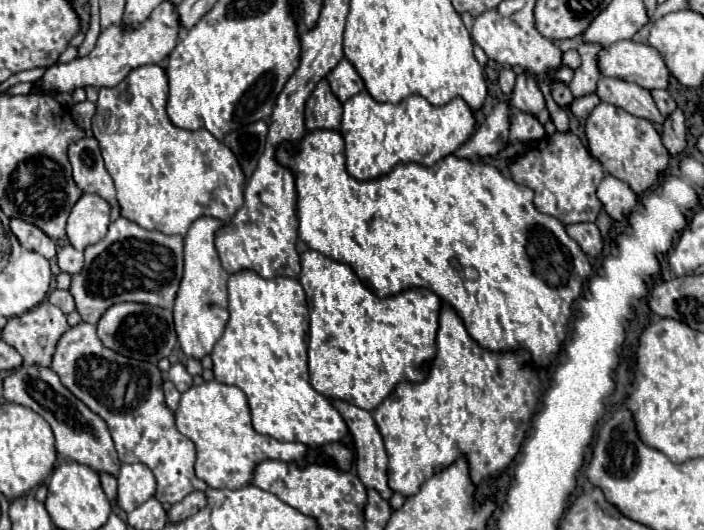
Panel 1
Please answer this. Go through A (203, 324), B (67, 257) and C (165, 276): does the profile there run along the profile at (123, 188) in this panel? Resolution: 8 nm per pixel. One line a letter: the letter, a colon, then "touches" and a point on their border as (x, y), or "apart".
A: touches (205, 215)
B: apart
C: touches (150, 229)

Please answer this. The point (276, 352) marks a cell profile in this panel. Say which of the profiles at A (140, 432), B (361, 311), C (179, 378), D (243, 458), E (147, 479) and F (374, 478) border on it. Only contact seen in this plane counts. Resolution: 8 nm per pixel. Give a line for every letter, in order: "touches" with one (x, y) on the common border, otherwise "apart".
A: apart
B: touches (308, 343)
C: apart
D: touches (250, 416)
E: apart
F: touches (339, 415)

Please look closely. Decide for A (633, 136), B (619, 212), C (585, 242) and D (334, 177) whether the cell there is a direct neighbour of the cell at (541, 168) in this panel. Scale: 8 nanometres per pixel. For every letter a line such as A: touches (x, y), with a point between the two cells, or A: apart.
A: touches (596, 159)
B: touches (596, 192)
C: touches (579, 222)
D: touches (533, 200)

